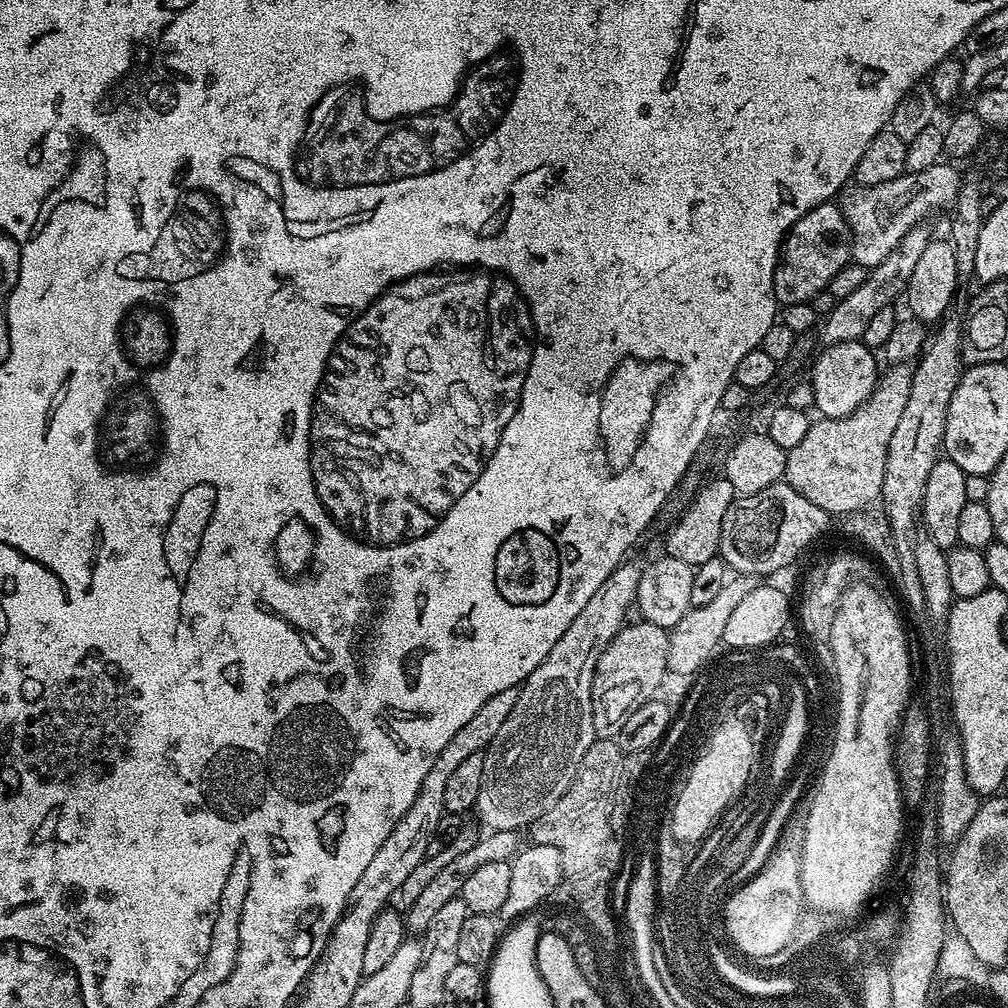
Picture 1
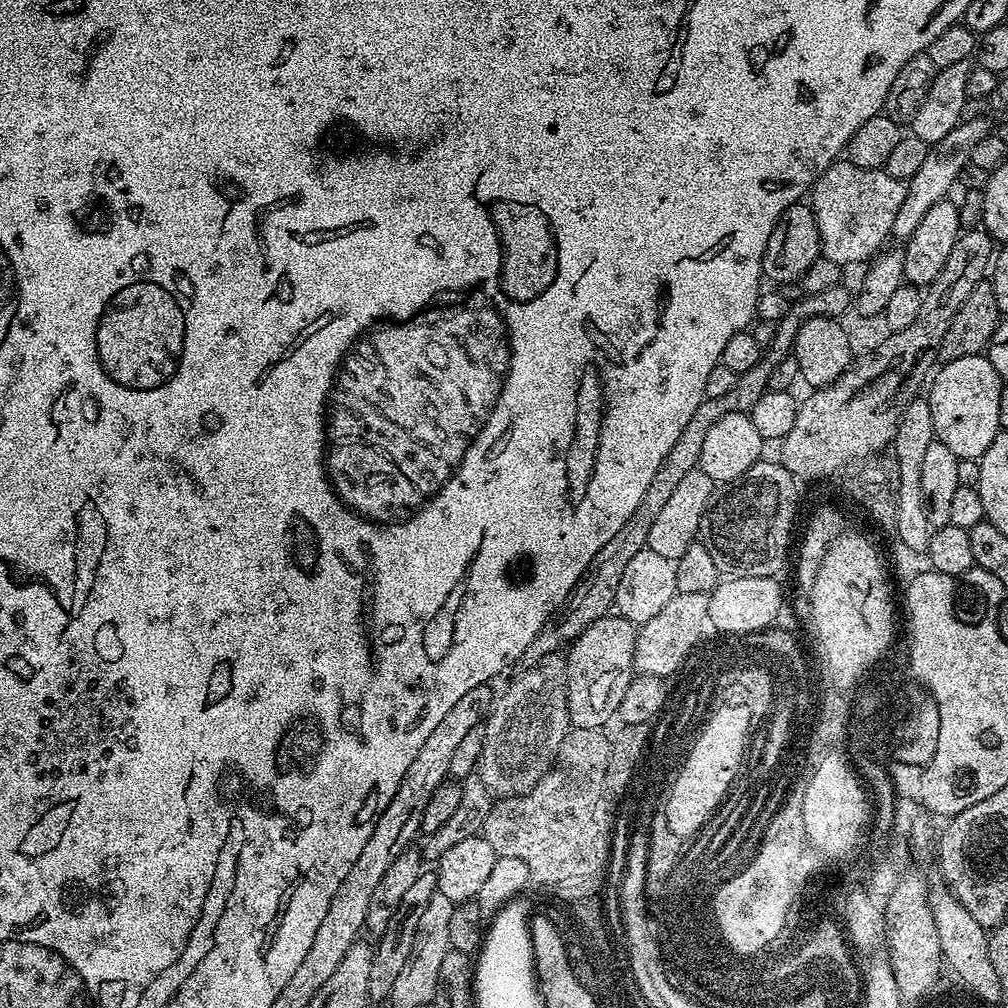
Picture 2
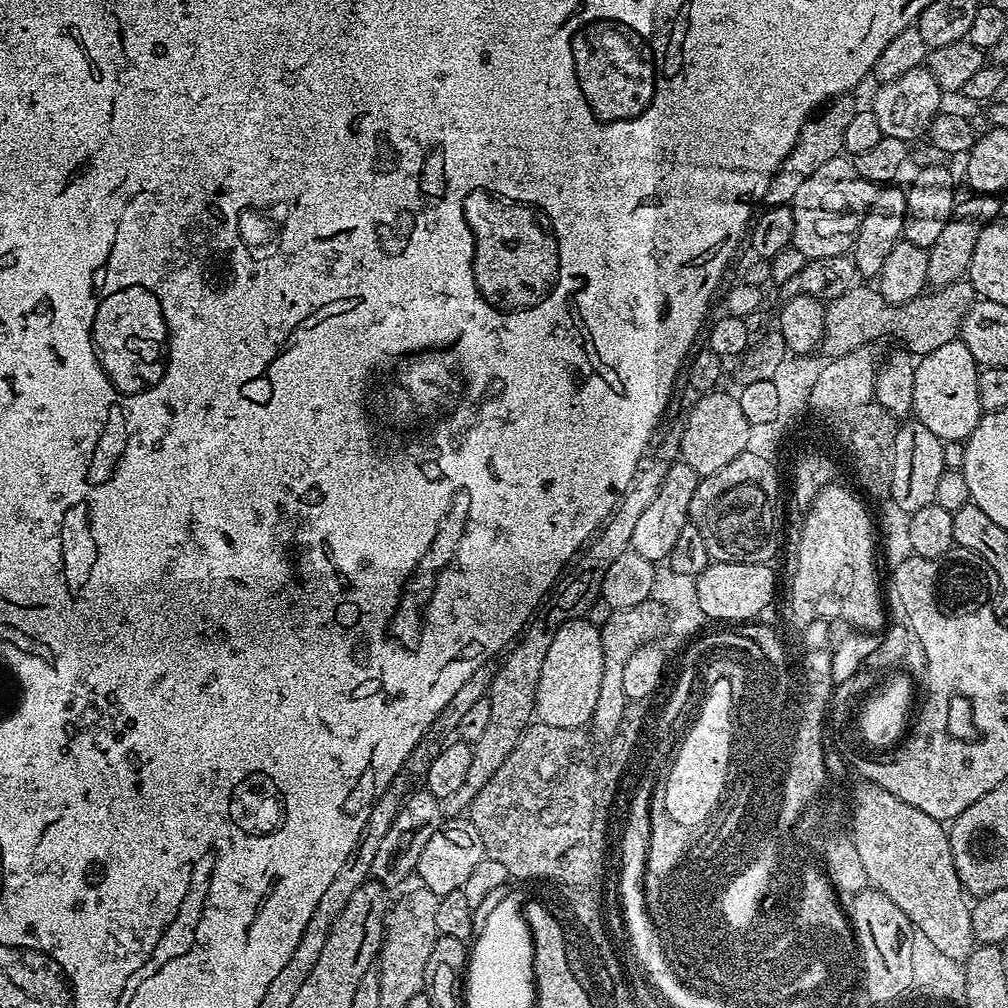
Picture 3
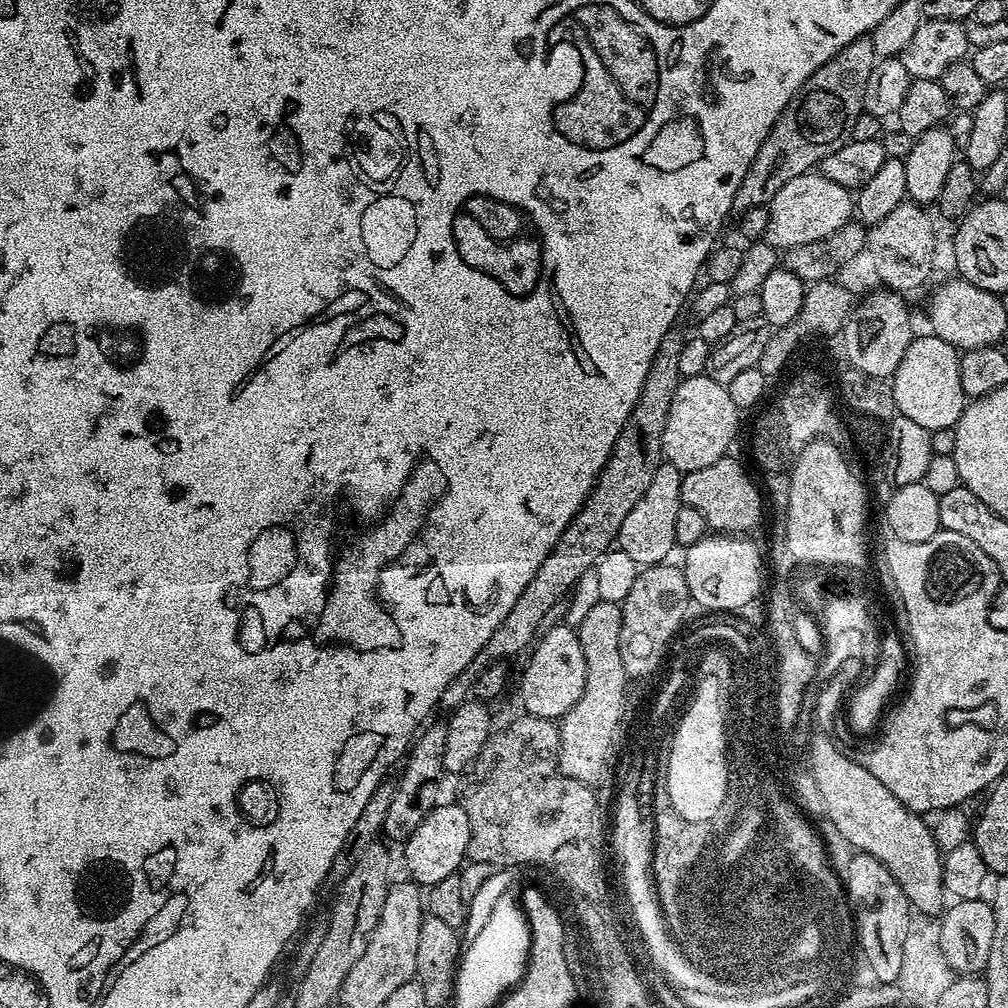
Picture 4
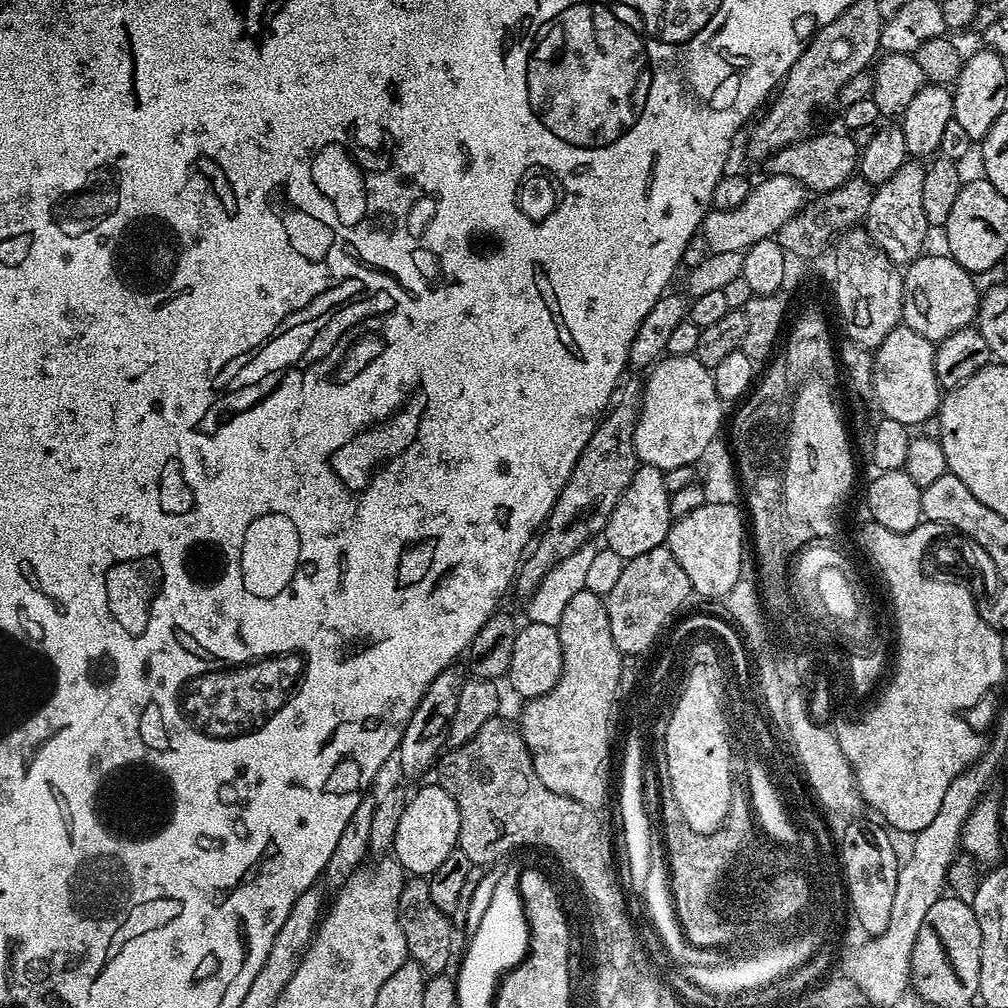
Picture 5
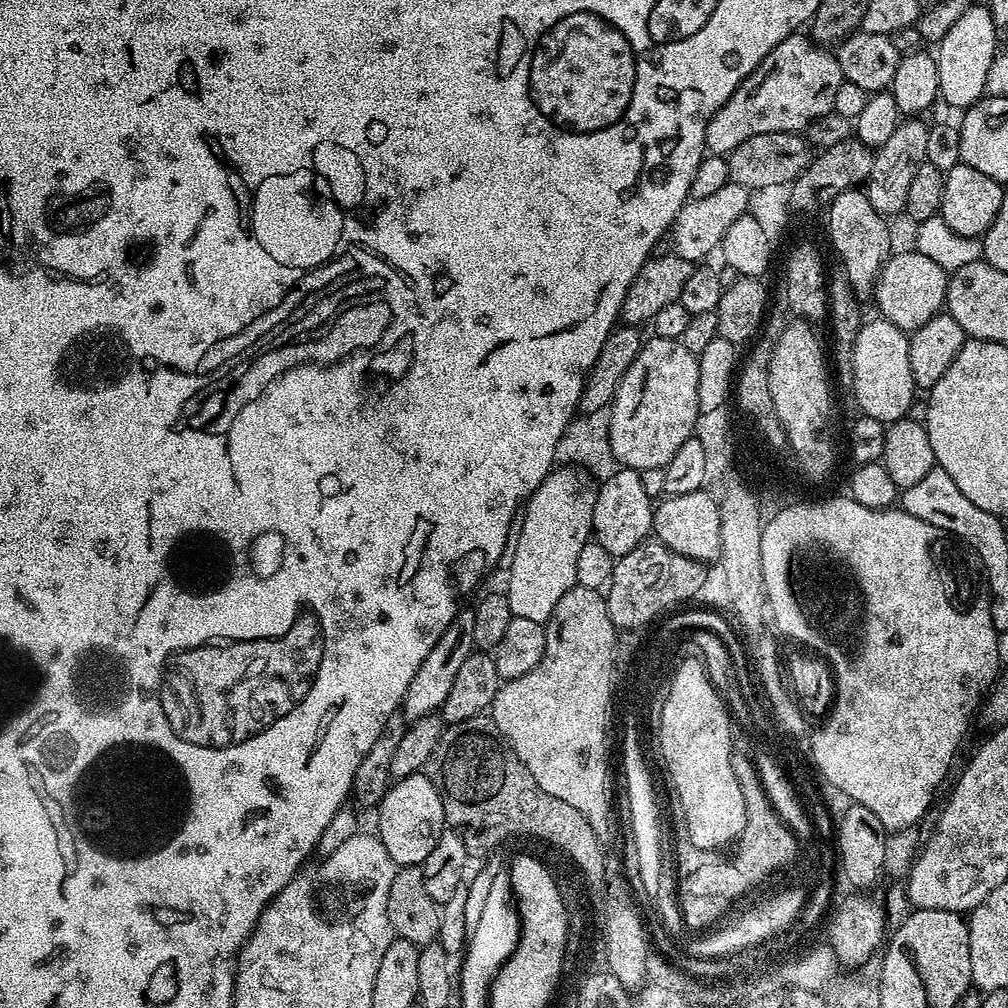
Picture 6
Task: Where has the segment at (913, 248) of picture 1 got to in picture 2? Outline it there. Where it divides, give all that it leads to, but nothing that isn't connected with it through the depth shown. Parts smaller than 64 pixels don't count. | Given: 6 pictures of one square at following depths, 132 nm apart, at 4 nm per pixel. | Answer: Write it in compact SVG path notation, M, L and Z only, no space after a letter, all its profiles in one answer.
M983 115L971 118L970 121L961 120L941 141L929 147L922 166L912 179L907 181L908 193L906 198L902 198L902 206L892 227L892 236L895 239L900 239L900 242L907 241L908 237L914 234L918 222L922 222L922 214L926 214L926 210L930 210L930 206L937 200L945 199L952 187L957 187L959 171L966 163L965 157L971 153L974 146L978 146L978 142L982 142L982 138L993 135L994 124L988 119L987 115Z

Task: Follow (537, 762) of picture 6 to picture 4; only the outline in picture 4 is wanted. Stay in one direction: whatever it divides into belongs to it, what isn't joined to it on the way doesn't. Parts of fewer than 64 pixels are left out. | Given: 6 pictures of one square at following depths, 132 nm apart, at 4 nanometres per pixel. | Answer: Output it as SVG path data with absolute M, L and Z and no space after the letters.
M601 600L586 613L586 619L580 623L580 641L582 654L586 654L586 686L582 690L582 698L559 721L560 751L558 763L560 771L570 778L581 780L586 785L593 785L594 762L600 758L602 752L602 738L606 738L606 712L614 712L614 700L620 700L620 684L628 677L628 671L622 669L620 657L620 635L622 634L622 610L614 602Z

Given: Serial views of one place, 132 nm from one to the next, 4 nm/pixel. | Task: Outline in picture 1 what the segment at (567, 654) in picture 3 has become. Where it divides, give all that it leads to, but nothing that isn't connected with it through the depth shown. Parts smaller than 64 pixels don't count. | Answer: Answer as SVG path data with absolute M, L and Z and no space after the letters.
M647 622L625 623L596 663L592 705L594 706L594 730L602 740L619 737L620 728L647 700L653 699L668 670L668 632Z

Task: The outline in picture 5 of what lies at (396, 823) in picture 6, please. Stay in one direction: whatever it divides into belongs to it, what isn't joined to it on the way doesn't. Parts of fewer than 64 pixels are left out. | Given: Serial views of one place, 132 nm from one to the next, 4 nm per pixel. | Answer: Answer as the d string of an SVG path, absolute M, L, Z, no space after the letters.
M432 782L407 797L402 818L398 822L398 834L394 834L392 843L394 858L403 866L405 873L416 878L431 876L438 866L442 866L442 862L446 862L446 858L450 858L452 852L457 851L459 842L458 806L439 783Z

